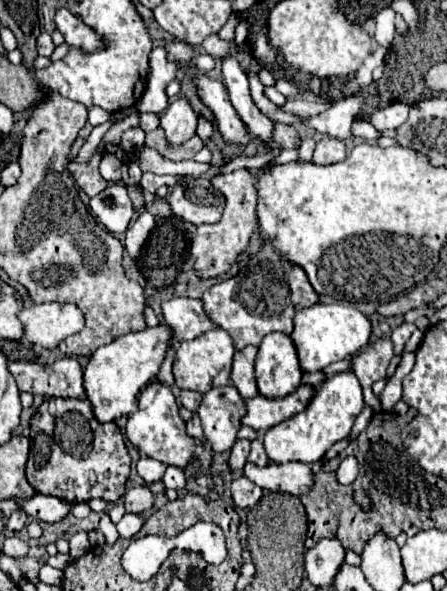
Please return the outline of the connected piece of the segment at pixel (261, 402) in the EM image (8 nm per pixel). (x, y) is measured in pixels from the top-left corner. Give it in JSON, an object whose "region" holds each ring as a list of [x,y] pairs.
{"region":[[[300,384],[300,388],[292,394],[288,394],[286,398],[278,398],[278,400],[268,400],[264,396],[256,396],[252,400],[248,400],[248,414],[244,416],[242,424],[250,426],[258,432],[266,432],[268,428],[292,418],[294,414],[302,412],[308,402],[314,396],[314,386],[310,384]]]}

